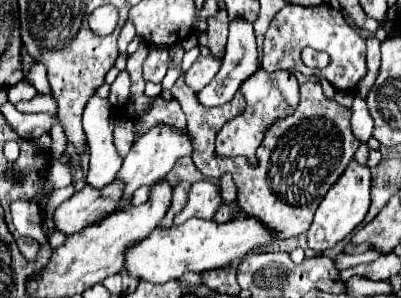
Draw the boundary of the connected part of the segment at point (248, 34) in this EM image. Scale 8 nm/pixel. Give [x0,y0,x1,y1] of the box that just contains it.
[198,17,258,107]

